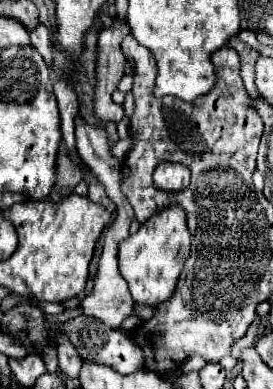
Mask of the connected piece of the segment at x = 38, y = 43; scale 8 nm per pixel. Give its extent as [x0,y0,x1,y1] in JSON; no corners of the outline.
[29,21,51,63]

